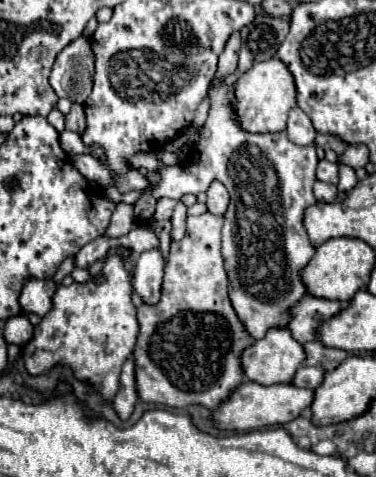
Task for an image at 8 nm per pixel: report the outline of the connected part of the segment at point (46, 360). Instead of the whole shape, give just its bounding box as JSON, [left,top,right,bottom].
[23,255,139,403]

